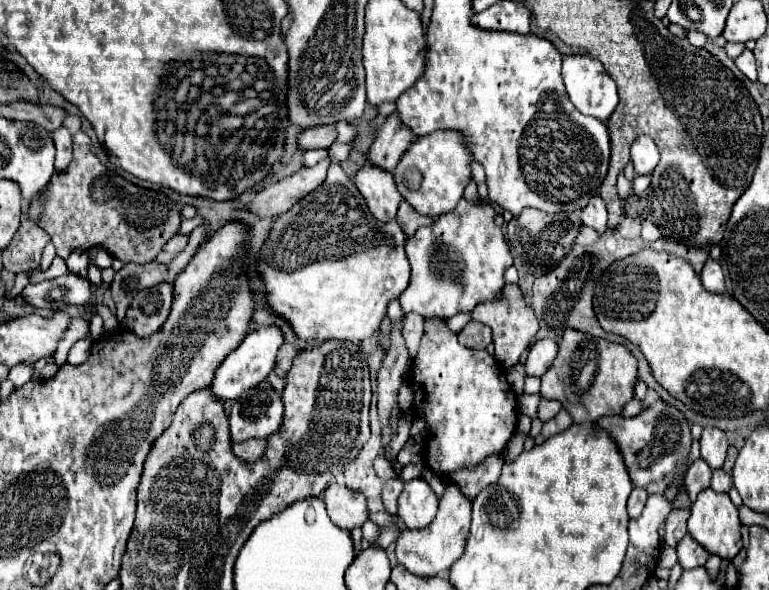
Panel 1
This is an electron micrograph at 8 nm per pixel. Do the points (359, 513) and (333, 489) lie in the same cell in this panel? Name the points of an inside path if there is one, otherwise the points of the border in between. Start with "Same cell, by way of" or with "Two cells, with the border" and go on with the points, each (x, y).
Same cell, by way of (342, 500)

